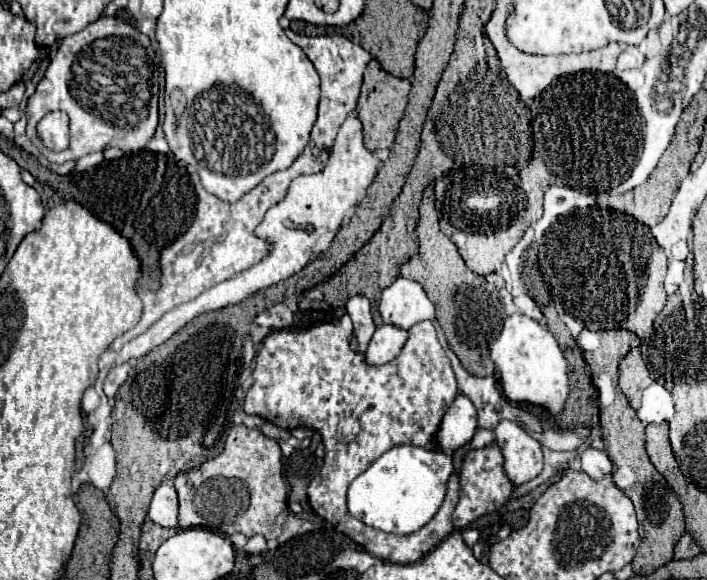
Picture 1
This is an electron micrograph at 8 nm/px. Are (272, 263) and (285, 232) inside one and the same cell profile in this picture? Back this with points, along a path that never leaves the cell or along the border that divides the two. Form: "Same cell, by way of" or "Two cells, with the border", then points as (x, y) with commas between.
Same cell, by way of (280, 250)

